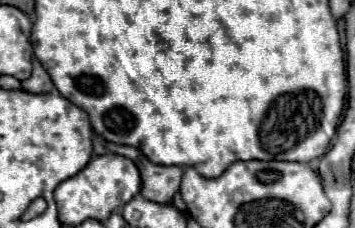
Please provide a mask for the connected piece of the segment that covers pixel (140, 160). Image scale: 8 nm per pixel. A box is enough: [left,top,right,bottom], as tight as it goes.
[105,143,183,205]

